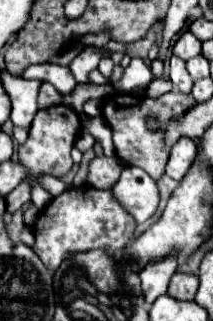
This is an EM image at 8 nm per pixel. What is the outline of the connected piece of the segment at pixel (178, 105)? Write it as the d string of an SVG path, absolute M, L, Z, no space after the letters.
M178 89L158 97L158 99L138 99L134 95L128 93L116 93L114 97L106 99L102 105L102 115L106 119L106 123L112 129L112 137L114 137L114 149L116 155L122 159L122 163L126 165L134 165L134 167L142 167L154 181L158 181L164 173L164 165L168 161L168 153L162 145L162 131L158 129L150 129L146 125L146 121L150 117L154 117L160 125L166 125L166 121L174 115L182 115L184 111L188 111L194 103L190 101L188 95L178 93Z

